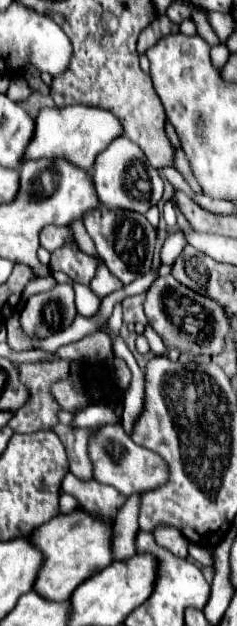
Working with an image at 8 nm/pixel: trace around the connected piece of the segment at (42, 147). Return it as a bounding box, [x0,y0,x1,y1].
[22,105,122,169]

